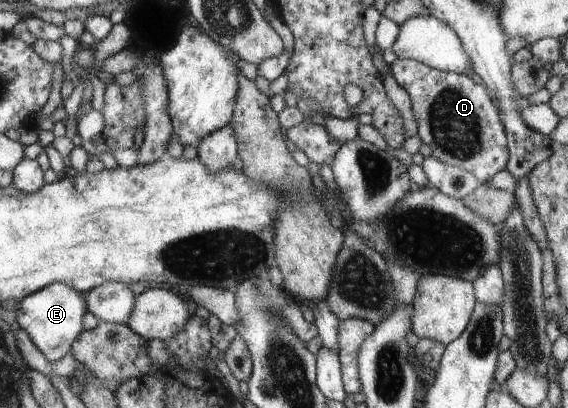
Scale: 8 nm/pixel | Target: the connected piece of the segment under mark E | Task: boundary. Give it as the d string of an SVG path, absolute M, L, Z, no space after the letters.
M53 283L44 289L26 296L19 305L16 321L27 331L33 344L51 363L71 352L77 337L84 332L83 317L88 313L86 295L71 285Z

